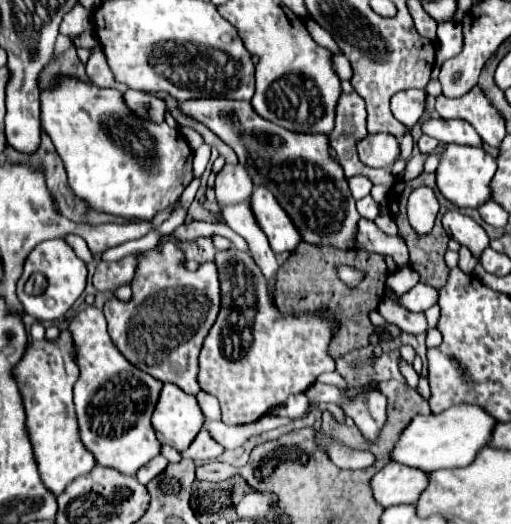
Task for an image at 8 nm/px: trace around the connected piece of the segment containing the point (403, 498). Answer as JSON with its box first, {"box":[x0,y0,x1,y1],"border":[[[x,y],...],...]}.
{"box":[370,462,426,508],"border":[[[388,462],[370,480],[374,500],[384,508],[394,504],[414,504],[426,484],[426,472],[398,462]]]}

